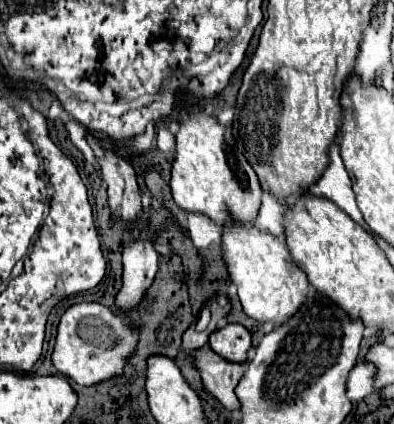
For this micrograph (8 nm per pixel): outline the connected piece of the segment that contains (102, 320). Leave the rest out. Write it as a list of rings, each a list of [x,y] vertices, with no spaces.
[[[75,303],[61,315],[51,361],[67,379],[79,385],[93,385],[113,375],[121,375],[125,359],[133,353],[131,347],[135,347],[135,343],[137,331],[127,329],[123,315],[113,315],[101,303]]]

